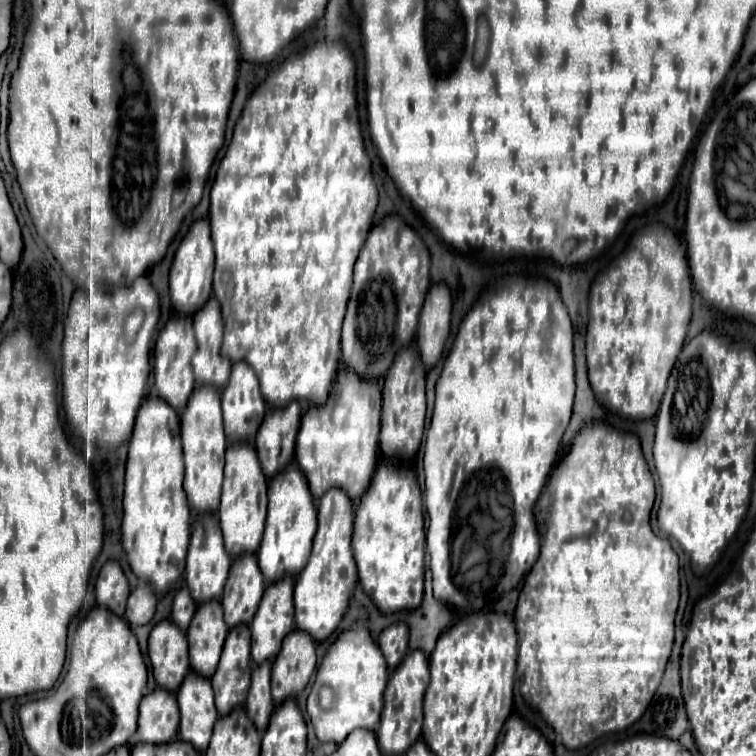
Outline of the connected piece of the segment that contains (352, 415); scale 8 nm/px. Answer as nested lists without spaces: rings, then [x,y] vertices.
[[[340,369],[334,381],[334,387],[330,391],[330,399],[322,407],[308,407],[308,411],[304,411],[300,431],[296,437],[296,441],[300,441],[300,455],[298,455],[298,443],[296,443],[296,463],[308,479],[314,499],[320,499],[332,487],[344,489],[352,501],[360,499],[378,465],[380,407],[382,407],[380,383],[358,383],[358,379],[350,375],[350,371]]]

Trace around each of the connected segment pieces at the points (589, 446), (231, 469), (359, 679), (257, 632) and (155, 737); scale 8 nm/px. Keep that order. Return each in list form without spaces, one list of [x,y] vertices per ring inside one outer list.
[[[594,419],[580,427],[570,447],[566,449],[562,461],[552,471],[536,503],[534,517],[536,517],[536,527],[538,527],[538,537],[540,537],[540,557],[536,559],[534,567],[524,579],[524,587],[520,591],[516,613],[514,613],[514,621],[518,629],[518,643],[520,643],[518,679],[520,679],[520,691],[524,699],[544,715],[544,719],[554,727],[556,733],[562,735],[562,741],[568,749],[580,749],[588,745],[590,741],[594,741],[596,737],[612,733],[612,731],[622,731],[630,727],[636,719],[640,719],[644,709],[652,701],[652,695],[656,687],[660,685],[664,667],[668,663],[672,643],[674,643],[674,617],[676,617],[676,609],[680,601],[678,555],[674,553],[670,541],[656,537],[652,531],[650,513],[654,507],[654,499],[656,499],[654,481],[644,461],[640,439],[634,433],[618,431],[610,423]]]
[[[238,443],[238,447],[230,447],[226,449],[226,467],[224,467],[224,485],[222,485],[222,499],[220,499],[220,507],[218,507],[218,519],[220,519],[220,527],[224,533],[224,545],[226,551],[232,557],[238,557],[242,553],[256,553],[262,541],[262,533],[264,533],[264,519],[266,519],[266,489],[268,489],[268,479],[266,475],[262,475],[262,467],[258,463],[258,455],[254,451],[254,447],[246,447],[246,443]]]
[[[354,621],[328,647],[316,669],[316,679],[308,695],[306,709],[318,741],[342,743],[354,729],[360,727],[376,731],[382,713],[382,691],[386,687],[386,679],[388,667],[378,643],[372,639],[368,627]]]
[[[278,579],[274,587],[266,587],[262,601],[258,605],[258,611],[250,623],[251,633],[251,657],[252,661],[258,665],[266,659],[274,659],[280,651],[282,639],[286,633],[292,631],[294,627],[294,579]]]
[[[156,687],[152,693],[142,697],[140,703],[140,717],[138,717],[138,735],[136,741],[146,743],[166,743],[172,741],[178,733],[178,701],[172,691]]]

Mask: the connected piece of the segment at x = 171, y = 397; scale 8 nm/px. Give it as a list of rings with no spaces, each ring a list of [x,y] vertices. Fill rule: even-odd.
[[[168,319],[160,331],[154,347],[154,377],[156,377],[156,395],[168,401],[178,413],[184,409],[192,389],[194,389],[194,371],[190,371],[190,359],[194,355],[194,327],[192,319]]]

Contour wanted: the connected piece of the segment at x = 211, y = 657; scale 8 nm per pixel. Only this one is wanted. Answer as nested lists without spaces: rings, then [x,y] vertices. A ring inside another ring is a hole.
[[[218,599],[214,603],[202,603],[188,627],[190,645],[190,667],[210,677],[216,671],[224,639],[228,635],[228,625],[224,621],[224,609]]]

